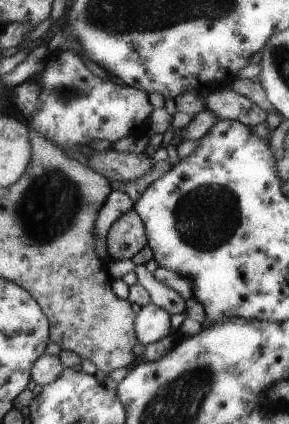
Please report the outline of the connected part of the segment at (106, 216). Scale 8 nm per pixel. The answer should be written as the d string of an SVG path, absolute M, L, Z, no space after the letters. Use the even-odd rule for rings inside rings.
M113 187L105 203L102 204L97 212L97 231L95 236L95 248L97 256L109 260L106 250L105 234L108 227L118 218L121 217L129 208L132 208L133 202L128 198L125 192Z

